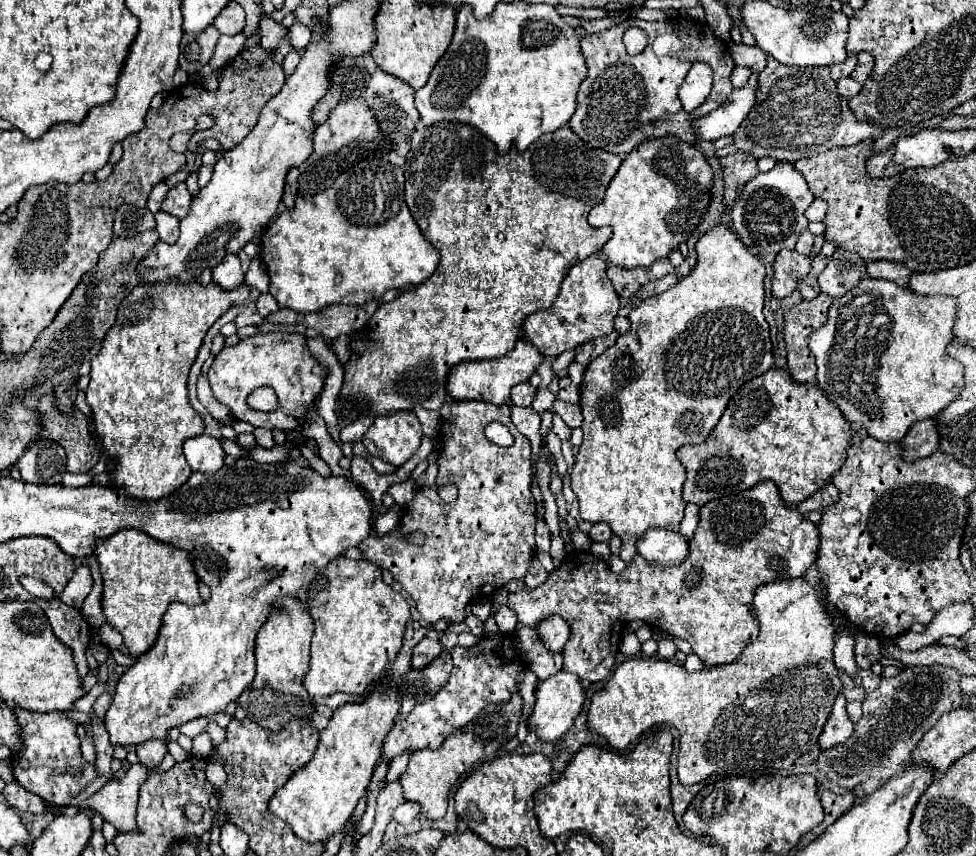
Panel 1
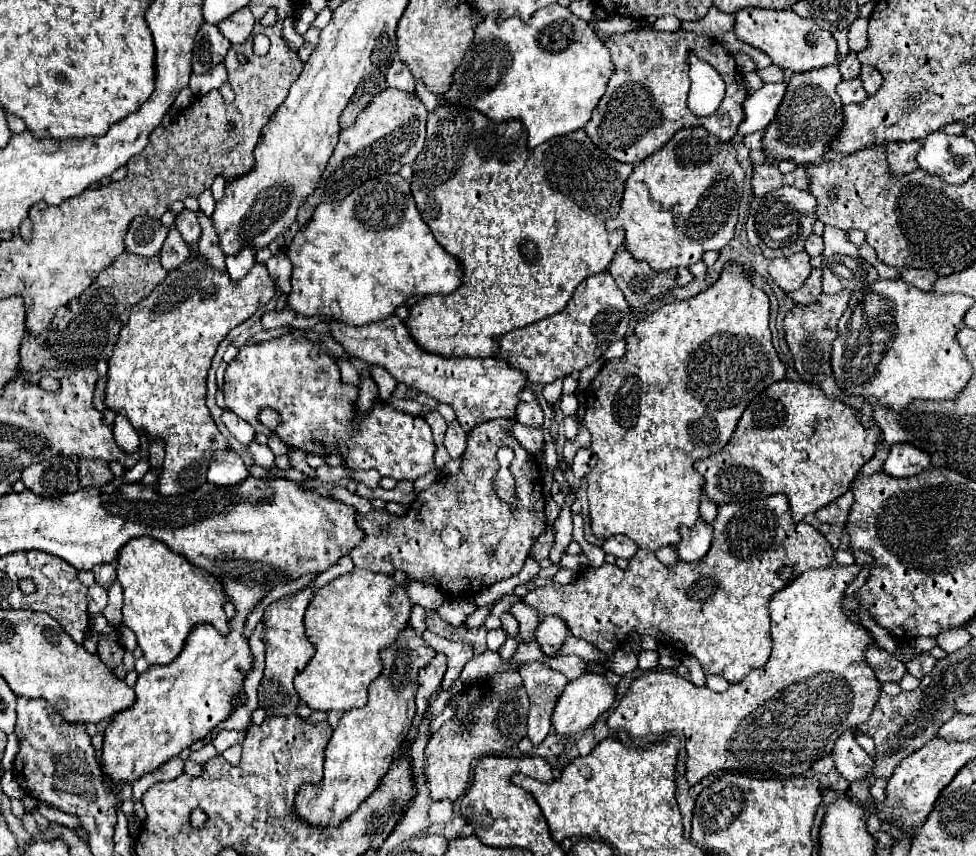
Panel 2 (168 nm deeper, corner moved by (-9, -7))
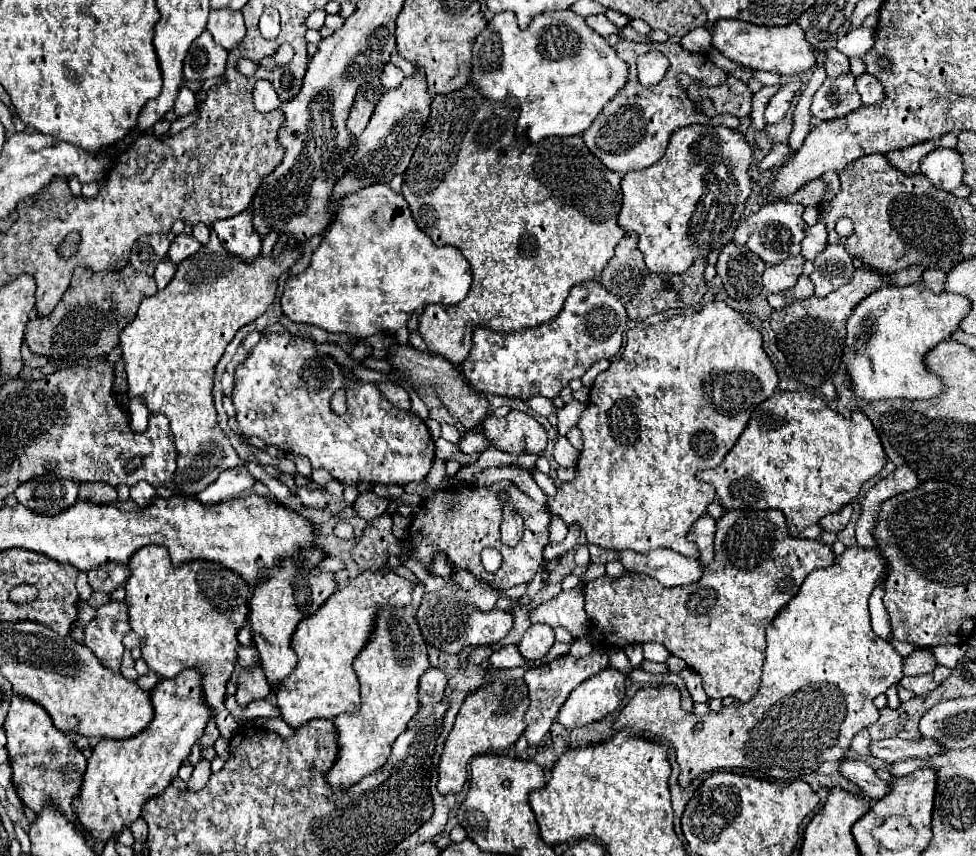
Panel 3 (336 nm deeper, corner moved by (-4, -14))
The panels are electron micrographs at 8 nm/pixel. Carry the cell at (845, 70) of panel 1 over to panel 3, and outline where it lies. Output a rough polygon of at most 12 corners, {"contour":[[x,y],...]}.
{"contour":[[826,49],[824,71],[838,77],[850,69],[848,57]]}

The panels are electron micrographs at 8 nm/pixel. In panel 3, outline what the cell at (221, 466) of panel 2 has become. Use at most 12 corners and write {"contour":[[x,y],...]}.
{"contour":[[244,465],[224,471],[200,491],[202,503],[218,503],[252,489],[254,475]]}

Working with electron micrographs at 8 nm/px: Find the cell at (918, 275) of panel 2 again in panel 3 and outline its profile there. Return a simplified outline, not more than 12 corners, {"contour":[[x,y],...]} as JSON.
{"contour":[[926,269],[924,281],[934,293],[944,291],[946,271]]}

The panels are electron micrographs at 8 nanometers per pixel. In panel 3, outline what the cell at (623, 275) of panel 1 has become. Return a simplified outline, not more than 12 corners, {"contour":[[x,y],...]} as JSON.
{"contour":[[626,235],[600,283],[632,321],[686,309],[706,293],[706,259],[654,275]]}

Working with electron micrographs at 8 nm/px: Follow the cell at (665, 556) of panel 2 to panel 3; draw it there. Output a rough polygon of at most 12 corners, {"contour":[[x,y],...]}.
{"contour":[[668,549],[622,551],[626,571],[646,573],[666,587],[694,583],[698,559]]}

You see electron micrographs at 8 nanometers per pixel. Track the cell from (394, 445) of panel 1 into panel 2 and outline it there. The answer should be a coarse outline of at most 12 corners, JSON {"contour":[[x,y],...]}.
{"contour":[[285,334],[227,366],[227,408],[291,448],[415,480],[435,468],[425,418],[359,388],[317,342]]}

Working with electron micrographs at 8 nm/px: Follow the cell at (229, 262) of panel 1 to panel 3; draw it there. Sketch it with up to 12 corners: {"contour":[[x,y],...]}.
{"contour":[[250,211],[216,221],[222,245],[244,261],[260,255],[262,239]]}

